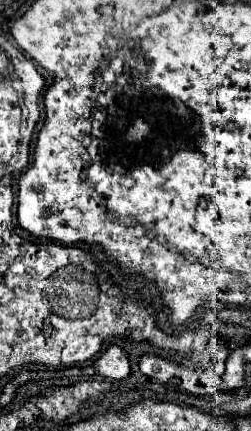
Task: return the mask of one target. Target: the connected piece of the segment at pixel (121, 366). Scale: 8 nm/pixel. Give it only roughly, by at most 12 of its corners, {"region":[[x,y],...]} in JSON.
{"region":[[109,344],[95,364],[111,380],[131,372],[127,352]]}

